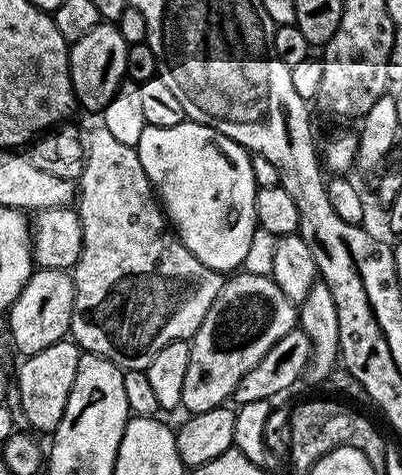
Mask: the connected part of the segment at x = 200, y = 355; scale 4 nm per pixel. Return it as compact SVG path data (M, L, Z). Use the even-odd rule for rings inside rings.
M236 273L231 277L225 278L224 288L218 293L218 297L214 301L214 305L210 305L210 313L206 313L206 317L202 321L202 325L196 330L195 335L190 340L190 366L186 369L186 382L182 384L182 401L180 407L185 412L197 415L203 411L209 411L215 407L227 404L228 398L231 400L236 394L236 386L238 381L242 381L242 377L246 377L246 373L250 373L250 369L254 369L254 365L258 365L258 361L262 361L262 357L266 357L266 353L270 353L270 349L282 337L286 337L286 333L297 330L297 304L290 301L290 297L286 297L286 293L282 293L282 289L278 289L278 285L267 275L250 275L247 273Z

